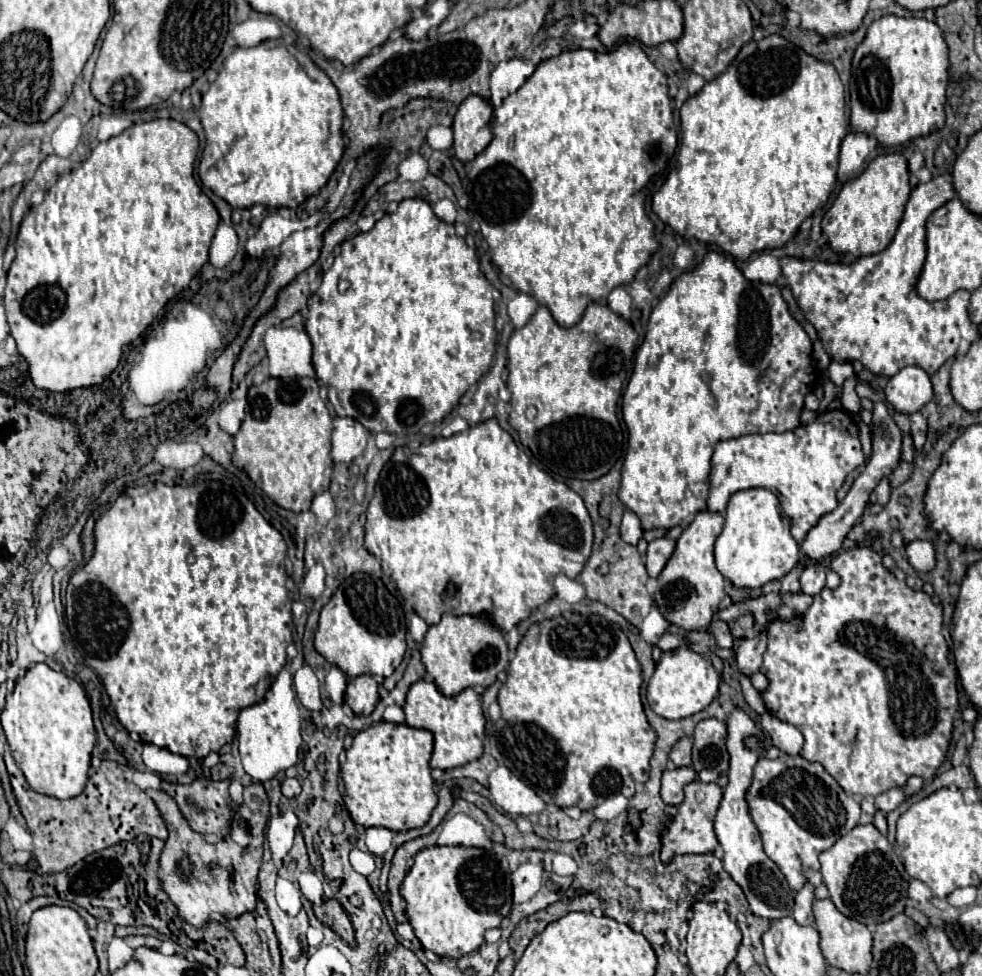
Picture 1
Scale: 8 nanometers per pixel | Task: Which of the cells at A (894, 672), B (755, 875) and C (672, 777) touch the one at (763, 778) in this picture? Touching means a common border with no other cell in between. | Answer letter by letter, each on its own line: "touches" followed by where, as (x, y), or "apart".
A: touches (829, 773)
B: touches (759, 832)
C: apart

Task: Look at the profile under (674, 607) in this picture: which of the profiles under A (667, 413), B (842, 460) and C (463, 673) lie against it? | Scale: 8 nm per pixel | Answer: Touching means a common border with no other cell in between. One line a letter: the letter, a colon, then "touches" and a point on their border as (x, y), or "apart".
A: touches (694, 517)
B: touches (715, 511)
C: apart

